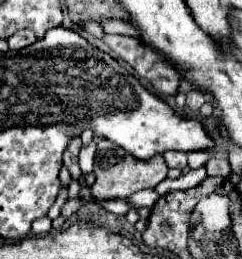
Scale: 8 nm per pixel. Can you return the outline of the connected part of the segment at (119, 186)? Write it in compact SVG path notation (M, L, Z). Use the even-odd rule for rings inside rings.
M101 139L97 143L97 157L95 157L95 185L91 187L91 197L97 201L109 201L109 199L127 199L129 195L143 191L147 187L157 187L163 179L167 179L167 163L161 155L155 155L147 161L135 159L129 153L125 153L119 145Z

